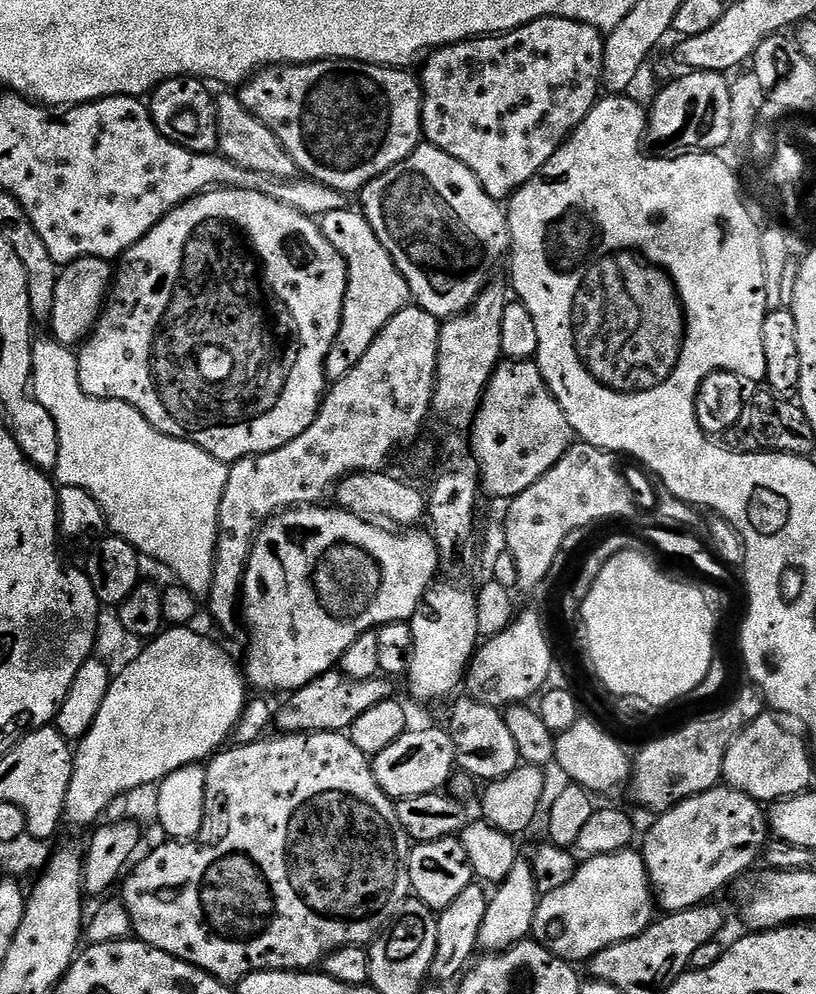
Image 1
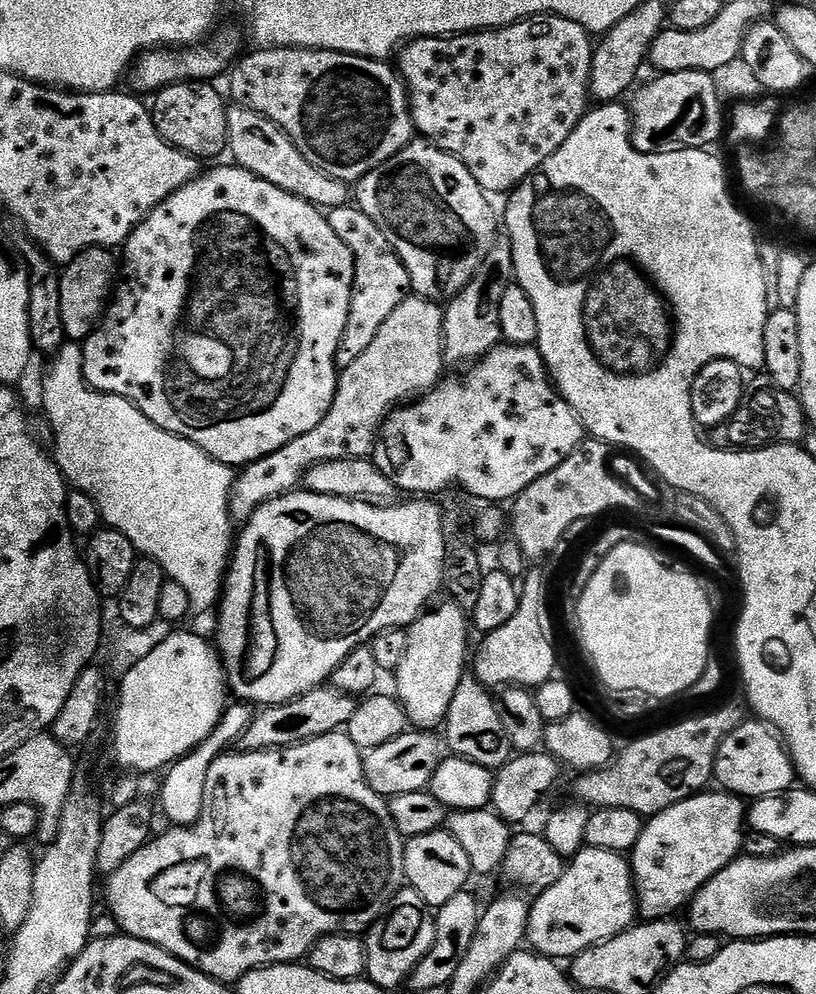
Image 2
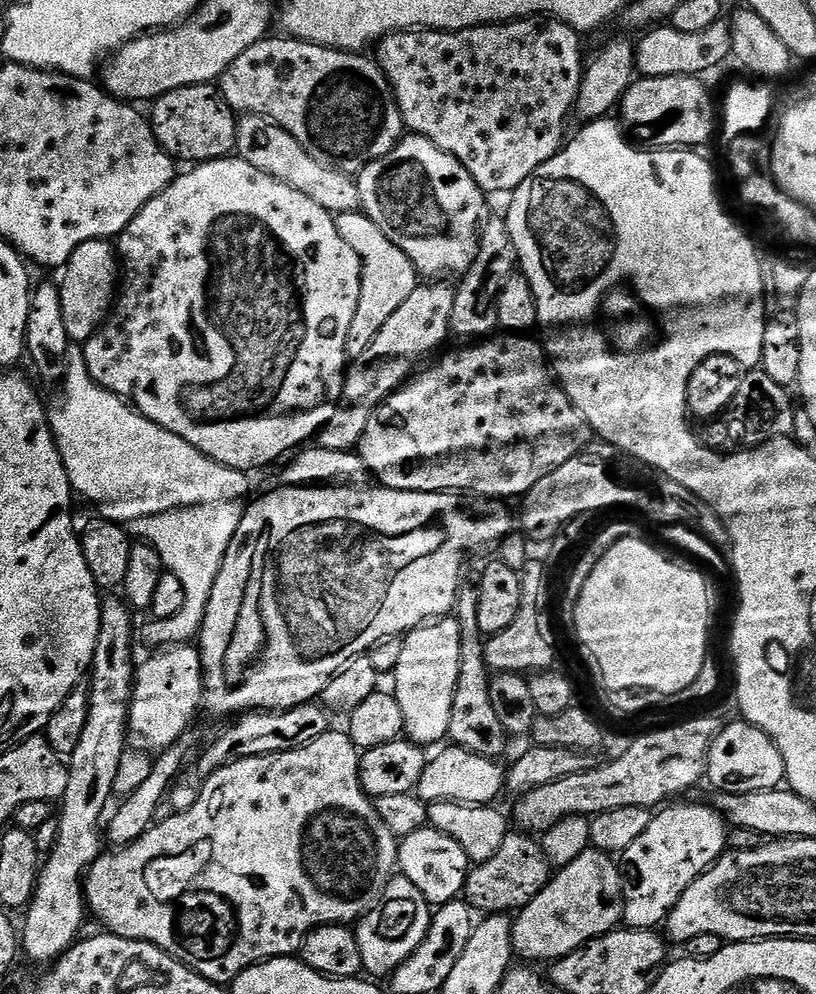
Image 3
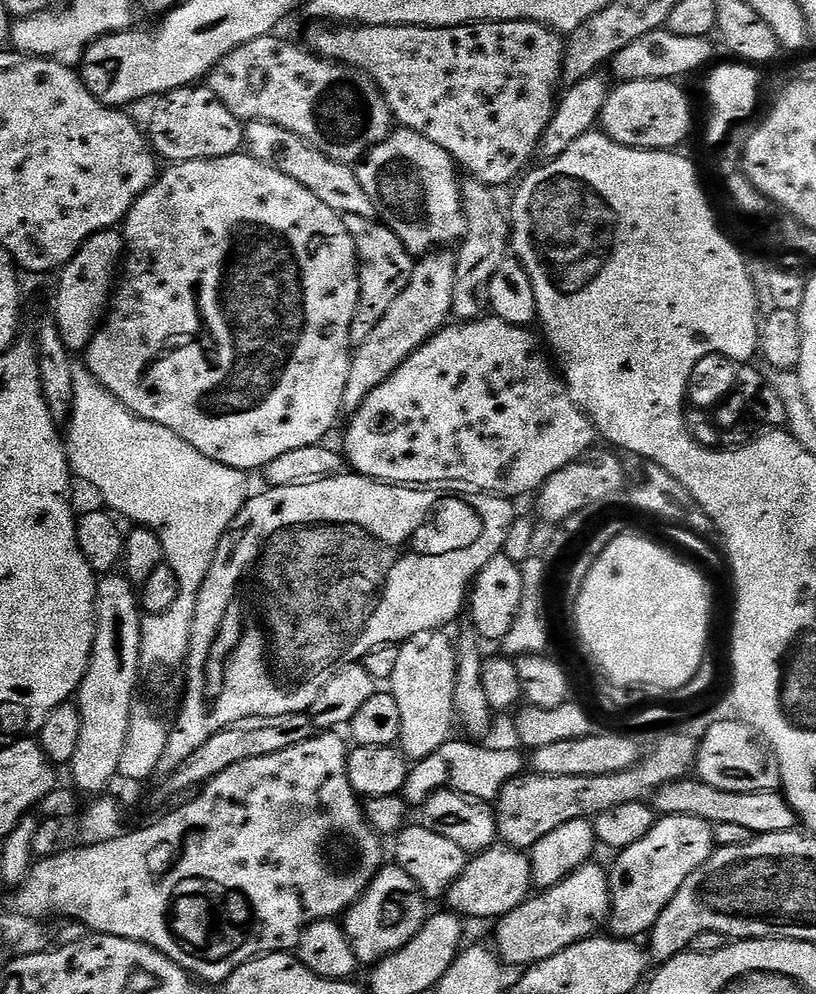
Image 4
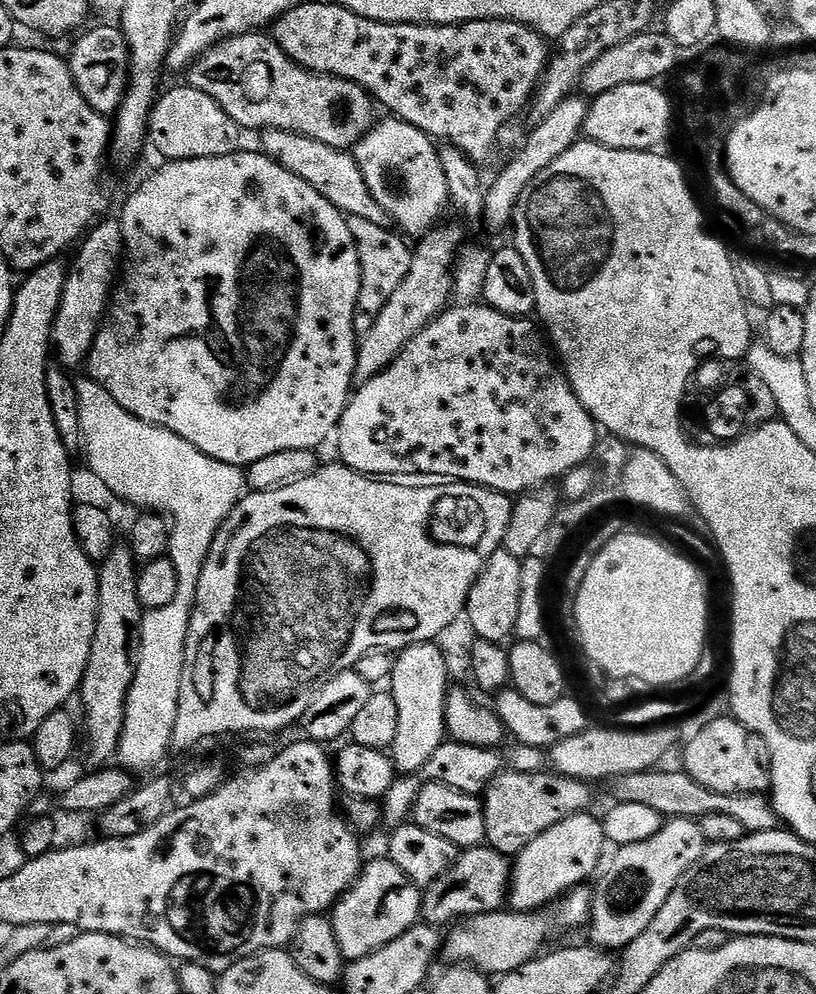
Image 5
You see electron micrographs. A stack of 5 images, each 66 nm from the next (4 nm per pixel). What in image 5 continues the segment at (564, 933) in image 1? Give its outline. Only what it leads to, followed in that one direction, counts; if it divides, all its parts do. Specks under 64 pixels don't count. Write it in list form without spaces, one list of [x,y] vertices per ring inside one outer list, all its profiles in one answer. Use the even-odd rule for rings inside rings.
[[[581,886],[564,893],[561,899],[538,912],[501,910],[467,917],[451,929],[453,932],[449,936],[447,933],[442,944],[443,959],[448,959],[447,963],[452,966],[466,964],[496,978],[505,976],[541,955],[549,947],[548,940],[559,932],[572,932],[583,924],[585,927],[592,914],[593,895],[591,887]]]

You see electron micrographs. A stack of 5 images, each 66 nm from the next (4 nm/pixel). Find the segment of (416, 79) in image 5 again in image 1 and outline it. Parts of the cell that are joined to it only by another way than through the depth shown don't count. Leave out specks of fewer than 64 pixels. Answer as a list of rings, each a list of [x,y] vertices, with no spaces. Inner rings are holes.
[[[544,16],[540,20],[515,28],[513,32],[478,36],[475,40],[459,40],[457,44],[445,44],[443,48],[429,51],[424,62],[424,69],[418,72],[420,87],[424,89],[422,118],[420,119],[423,139],[433,144],[435,148],[448,152],[450,158],[458,158],[458,162],[462,162],[476,175],[478,182],[486,190],[486,194],[490,194],[490,198],[504,202],[516,189],[530,182],[530,178],[534,178],[534,174],[538,174],[538,170],[546,166],[546,162],[550,162],[552,155],[564,145],[564,141],[571,136],[572,131],[581,124],[586,114],[590,114],[590,110],[596,105],[602,92],[604,75],[604,36],[599,28],[589,24],[579,24],[577,20],[567,20],[561,16]]]

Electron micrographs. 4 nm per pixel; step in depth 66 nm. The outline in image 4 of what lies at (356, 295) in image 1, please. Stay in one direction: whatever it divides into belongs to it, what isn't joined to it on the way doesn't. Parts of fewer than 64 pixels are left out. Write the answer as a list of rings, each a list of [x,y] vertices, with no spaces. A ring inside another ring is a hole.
[[[358,214],[344,217],[346,230],[350,230],[350,238],[354,238],[356,259],[360,261],[360,297],[354,310],[354,322],[350,322],[350,338],[353,345],[366,342],[371,332],[386,318],[386,310],[394,303],[394,298],[406,290],[410,282],[410,274],[414,267],[414,257],[402,246],[402,238],[394,234],[379,219],[358,218]]]

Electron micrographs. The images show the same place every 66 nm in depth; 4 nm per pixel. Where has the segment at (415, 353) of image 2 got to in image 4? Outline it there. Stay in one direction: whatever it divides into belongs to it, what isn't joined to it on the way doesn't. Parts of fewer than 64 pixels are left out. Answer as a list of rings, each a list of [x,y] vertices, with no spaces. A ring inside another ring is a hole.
[[[437,250],[421,256],[415,261],[410,282],[390,310],[386,310],[386,318],[378,322],[366,342],[355,345],[350,362],[350,378],[346,378],[346,394],[343,411],[351,414],[357,412],[365,398],[372,393],[414,350],[418,350],[436,332],[449,323],[454,302],[454,274],[456,273],[456,252]]]

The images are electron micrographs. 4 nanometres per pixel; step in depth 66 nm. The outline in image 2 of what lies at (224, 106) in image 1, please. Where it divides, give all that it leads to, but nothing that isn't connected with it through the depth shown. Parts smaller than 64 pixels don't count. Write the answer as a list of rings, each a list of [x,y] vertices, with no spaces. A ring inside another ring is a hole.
[[[239,106],[229,107],[226,118],[226,130],[228,131],[227,151],[237,165],[250,174],[278,186],[278,190],[286,190],[314,207],[321,210],[343,208],[349,203],[350,188],[343,180],[335,180],[326,175],[322,170],[315,168],[311,162],[302,158],[302,150],[294,146],[294,142],[283,132],[270,118],[261,116],[260,113],[241,108]]]

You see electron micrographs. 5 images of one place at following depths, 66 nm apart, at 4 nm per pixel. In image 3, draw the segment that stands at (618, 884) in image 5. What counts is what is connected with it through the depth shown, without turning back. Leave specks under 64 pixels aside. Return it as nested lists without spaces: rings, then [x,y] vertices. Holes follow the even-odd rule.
[[[684,802],[661,807],[645,832],[619,857],[624,886],[622,920],[629,928],[652,930],[663,925],[690,882],[697,880],[728,848],[730,828],[719,812],[706,804],[680,803]]]

